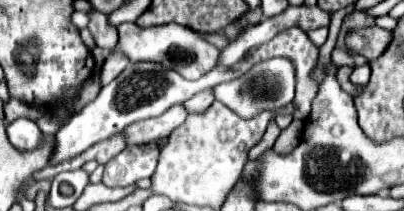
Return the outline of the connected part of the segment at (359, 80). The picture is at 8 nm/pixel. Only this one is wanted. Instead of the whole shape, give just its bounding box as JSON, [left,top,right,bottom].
[351,65,371,85]

